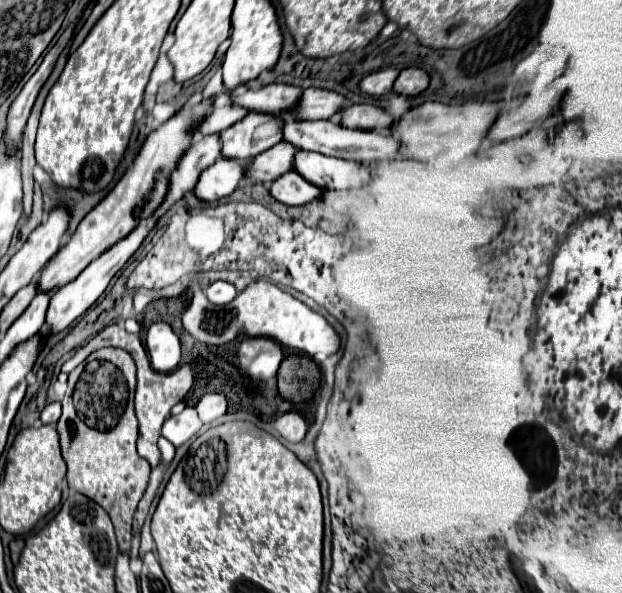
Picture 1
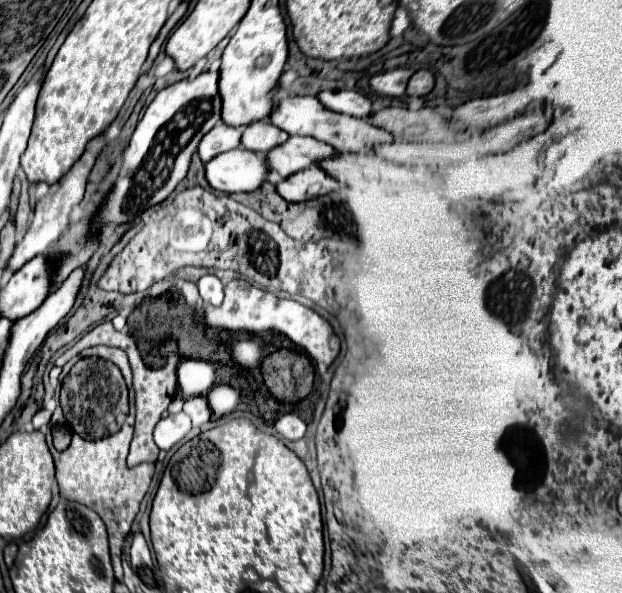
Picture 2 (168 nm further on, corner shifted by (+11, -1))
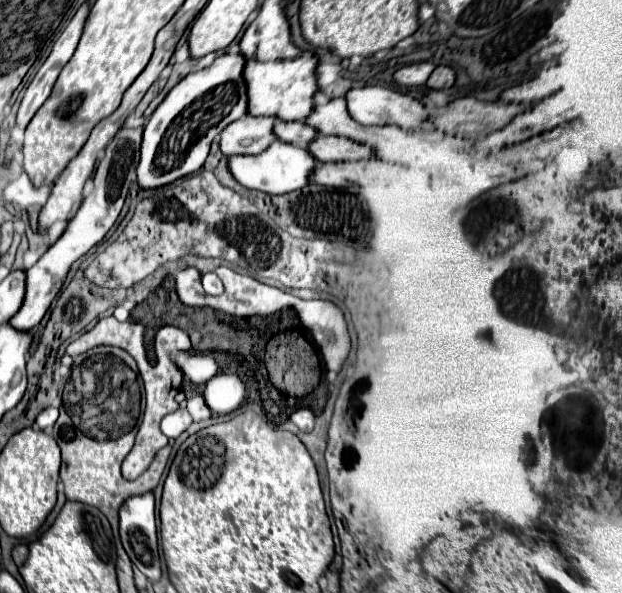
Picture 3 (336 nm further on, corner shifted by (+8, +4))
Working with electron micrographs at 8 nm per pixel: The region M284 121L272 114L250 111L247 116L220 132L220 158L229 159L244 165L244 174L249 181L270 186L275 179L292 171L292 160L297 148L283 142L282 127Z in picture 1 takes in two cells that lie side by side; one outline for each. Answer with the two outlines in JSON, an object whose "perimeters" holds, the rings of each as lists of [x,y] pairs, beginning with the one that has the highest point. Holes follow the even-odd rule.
{"perimeters":[[[[250,111],[247,116],[220,132],[220,158],[229,159],[246,165],[248,161],[263,153],[282,140],[282,127],[284,121],[272,114]]],[[[280,141],[263,153],[259,153],[244,165],[244,174],[249,181],[270,186],[275,179],[292,171],[292,160],[298,151],[291,143]]]]}

